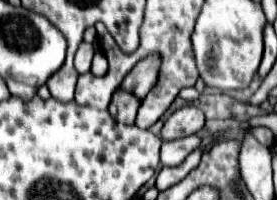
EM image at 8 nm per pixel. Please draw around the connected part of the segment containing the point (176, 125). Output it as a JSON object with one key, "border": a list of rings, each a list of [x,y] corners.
{"border":[[[187,104],[187,106],[175,110],[167,118],[167,122],[161,130],[161,138],[163,140],[175,140],[175,138],[191,136],[191,134],[195,134],[197,130],[203,128],[203,122],[205,122],[203,110],[197,108],[195,104]]]}

